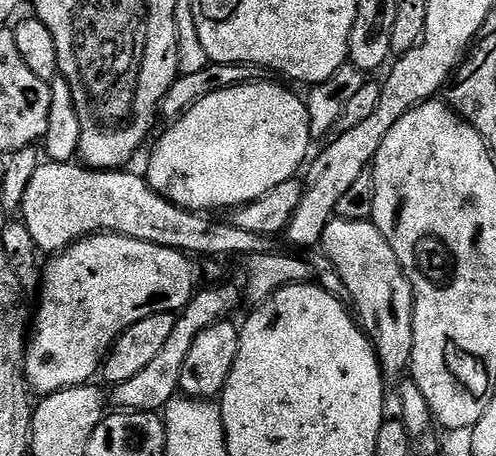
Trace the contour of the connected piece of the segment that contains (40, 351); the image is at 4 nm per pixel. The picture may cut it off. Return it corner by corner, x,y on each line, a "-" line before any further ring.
97,233
94,237
82,237
80,241
70,245
62,253
56,253
46,262
42,270
42,286
37,293
39,299
39,310
33,313
33,328
29,333
27,342
27,384
36,394
46,395
56,393
62,389
68,389
74,385
85,385
92,380
91,377
100,372
103,360
107,357
107,352
115,345
118,339
133,323
141,323
141,319
149,319
149,315
158,313
178,314
185,306
191,302
192,297
197,292
195,285
195,269
191,266
192,258
186,253
179,253
176,249
169,247
157,247
153,243
145,243
141,239
132,237
122,237
119,233

